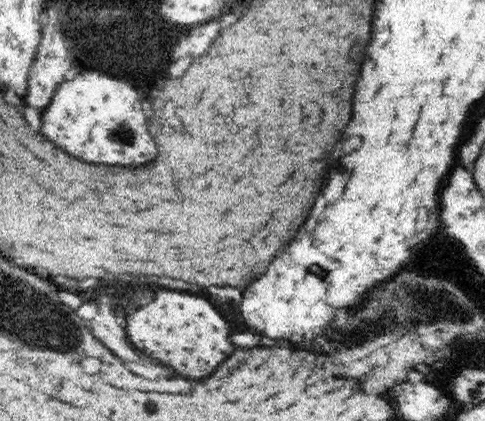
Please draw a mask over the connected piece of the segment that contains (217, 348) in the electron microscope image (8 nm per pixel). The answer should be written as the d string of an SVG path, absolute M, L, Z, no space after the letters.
M158 290L154 302L138 308L132 316L126 316L126 322L126 332L138 350L174 368L188 380L202 380L210 376L235 349L230 342L230 322L224 320L224 316L208 300L182 292Z

